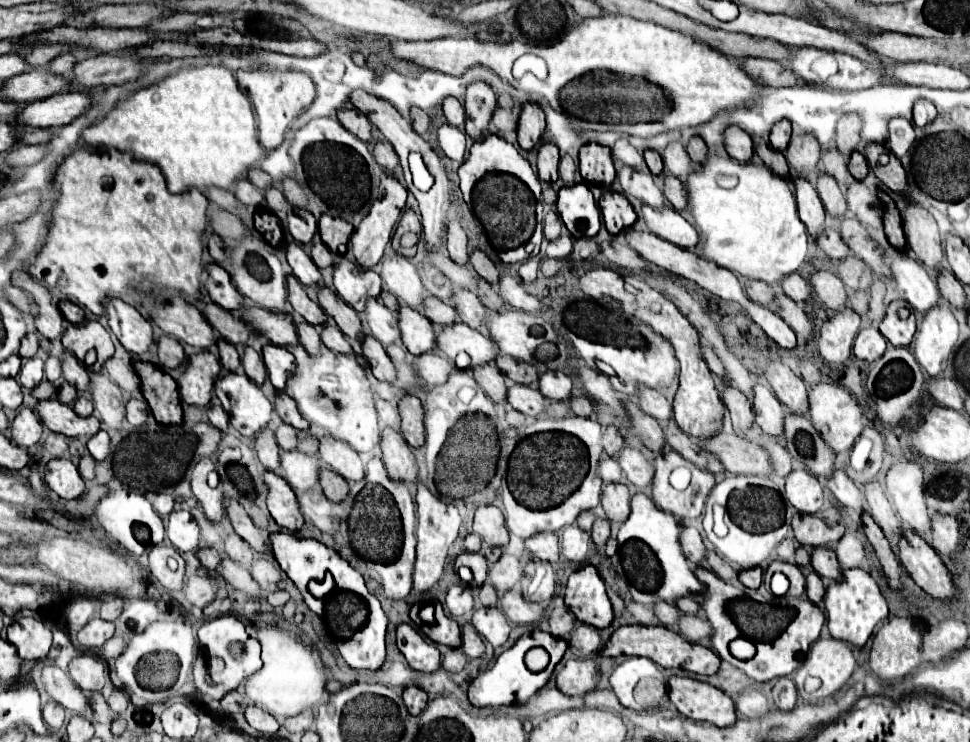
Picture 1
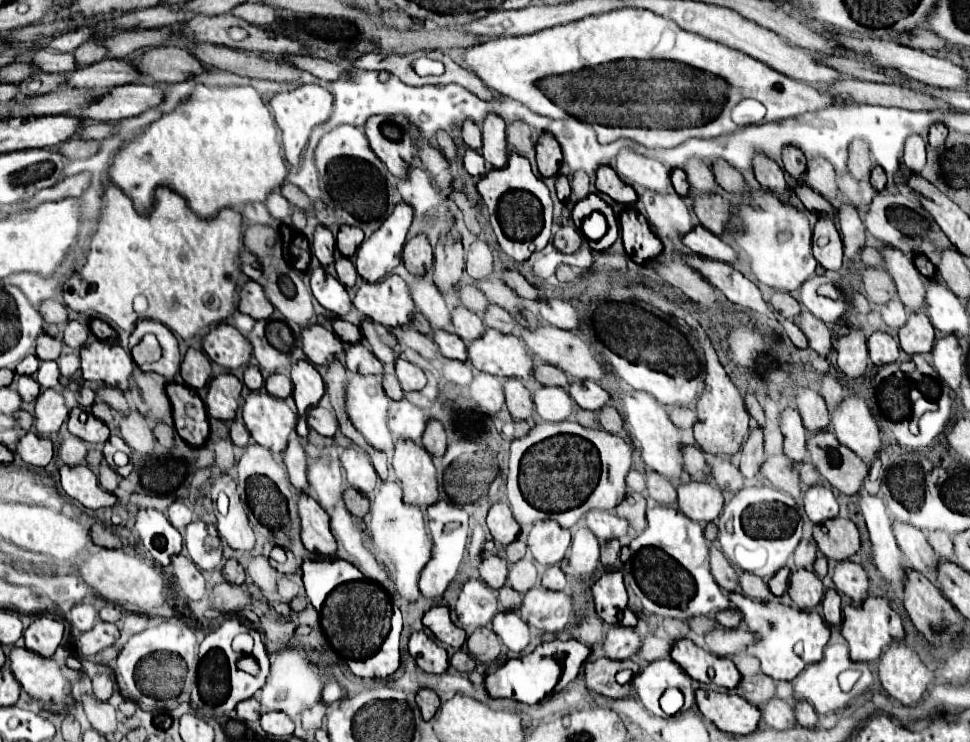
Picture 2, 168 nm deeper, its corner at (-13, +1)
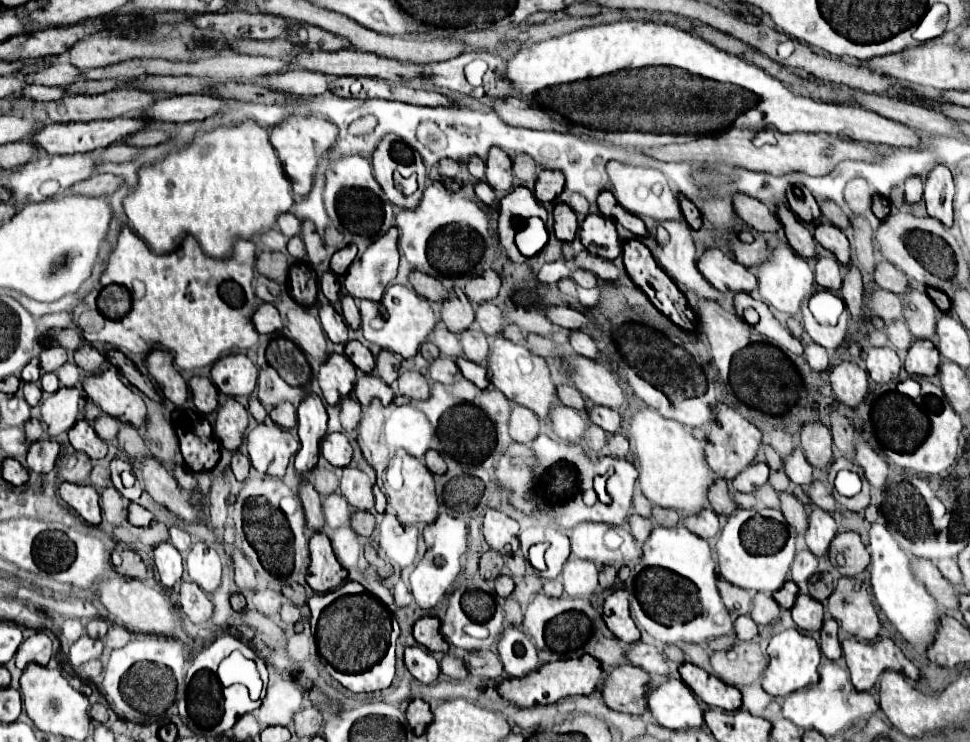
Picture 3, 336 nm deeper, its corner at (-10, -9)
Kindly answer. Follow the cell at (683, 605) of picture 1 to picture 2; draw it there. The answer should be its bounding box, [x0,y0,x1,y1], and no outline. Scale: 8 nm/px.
[716,609,742,629]

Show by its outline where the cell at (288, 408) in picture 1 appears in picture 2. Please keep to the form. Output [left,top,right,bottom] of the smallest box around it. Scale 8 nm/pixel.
[308,407,338,437]

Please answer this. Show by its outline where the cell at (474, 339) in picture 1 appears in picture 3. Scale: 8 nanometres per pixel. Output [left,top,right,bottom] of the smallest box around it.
[487,337,557,419]

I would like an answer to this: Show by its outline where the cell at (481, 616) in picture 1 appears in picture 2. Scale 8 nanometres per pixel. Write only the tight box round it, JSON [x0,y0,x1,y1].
[492,611,530,653]

